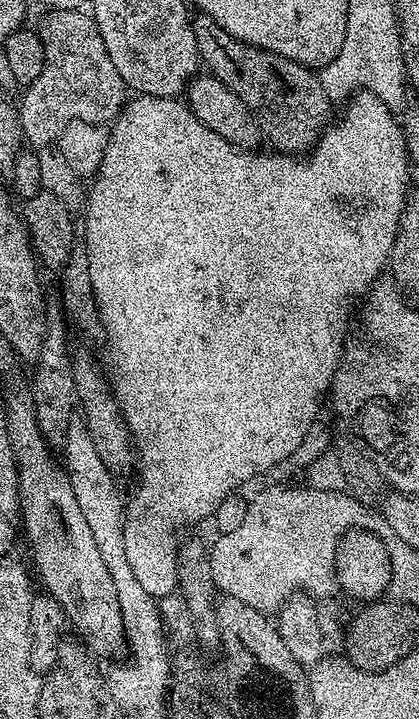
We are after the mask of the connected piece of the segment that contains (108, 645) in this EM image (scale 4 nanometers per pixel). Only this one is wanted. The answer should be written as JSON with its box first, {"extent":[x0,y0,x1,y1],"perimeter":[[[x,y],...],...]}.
{"extent":[6,390,126,658],"perimeter":[[[22,390],[22,392],[12,392],[8,396],[8,401],[6,401],[6,407],[8,409],[8,437],[10,438],[10,442],[12,443],[12,453],[16,456],[16,467],[18,469],[18,516],[19,519],[22,521],[22,532],[24,535],[24,532],[26,535],[28,535],[28,548],[30,551],[32,551],[32,560],[34,563],[36,563],[36,572],[35,575],[38,577],[40,575],[40,580],[42,583],[44,583],[44,586],[42,586],[43,591],[45,593],[48,593],[50,595],[53,595],[55,597],[59,597],[59,600],[64,600],[65,607],[68,608],[68,612],[71,612],[72,619],[76,622],[76,624],[80,625],[80,628],[84,630],[84,632],[89,632],[89,639],[92,639],[92,643],[96,644],[96,649],[100,651],[101,657],[108,658],[108,656],[112,656],[115,654],[115,652],[125,651],[126,648],[126,637],[124,635],[124,623],[122,622],[122,610],[118,606],[118,594],[114,594],[114,582],[110,582],[110,574],[106,571],[106,566],[102,566],[102,558],[98,558],[98,550],[94,546],[94,538],[90,538],[90,530],[86,526],[86,522],[82,518],[82,510],[78,506],[78,502],[74,499],[74,488],[70,486],[70,482],[68,481],[68,474],[67,471],[61,465],[58,463],[57,457],[56,460],[54,457],[51,456],[50,453],[48,453],[48,449],[50,449],[50,444],[48,440],[45,439],[43,433],[40,432],[39,426],[38,426],[38,420],[35,417],[35,408],[32,405],[32,398],[29,395],[27,391]]]}

